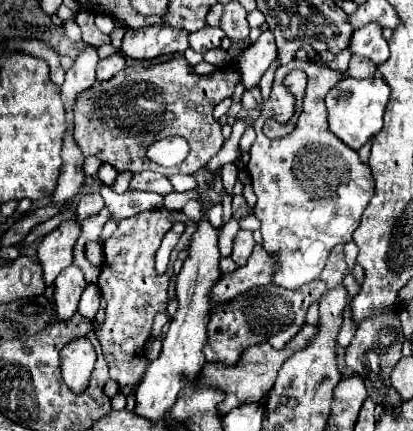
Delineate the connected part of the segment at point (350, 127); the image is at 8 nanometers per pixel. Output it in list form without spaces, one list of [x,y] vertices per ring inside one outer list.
[[[381,76],[365,78],[365,80],[355,80],[355,78],[341,80],[329,90],[325,98],[327,112],[329,112],[329,130],[343,144],[347,144],[353,150],[359,150],[383,128],[383,112],[385,112],[387,100],[389,100],[389,88]]]

